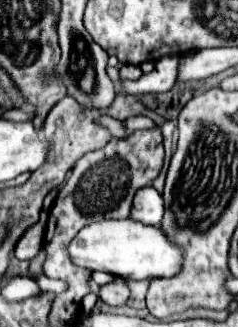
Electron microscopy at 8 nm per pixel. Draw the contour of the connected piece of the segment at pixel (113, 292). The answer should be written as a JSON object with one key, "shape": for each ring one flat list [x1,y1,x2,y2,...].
{"shape":[[114,281,100,287,100,299,112,307,122,307,130,299,130,289,122,281]]}

